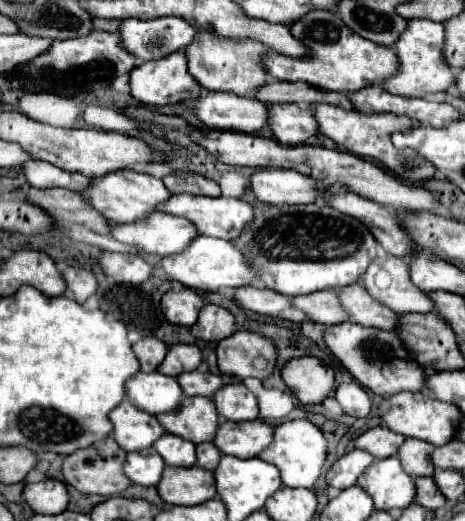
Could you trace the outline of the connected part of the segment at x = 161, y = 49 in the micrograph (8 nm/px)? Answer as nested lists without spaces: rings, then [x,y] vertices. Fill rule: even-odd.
[[[172,16],[156,20],[128,18],[120,26],[122,44],[140,60],[158,60],[192,44],[196,28]]]

